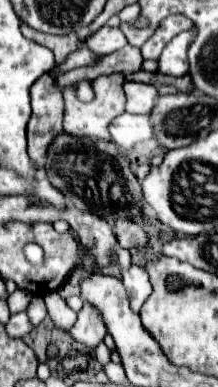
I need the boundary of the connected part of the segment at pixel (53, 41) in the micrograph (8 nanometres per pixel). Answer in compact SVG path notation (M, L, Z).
M27 24L21 26L21 32L25 38L41 44L41 46L47 46L53 54L55 54L55 60L57 64L63 62L67 58L69 52L73 52L77 48L77 34L67 34L67 36L51 36L51 34L43 34L43 32L35 32L31 30Z

